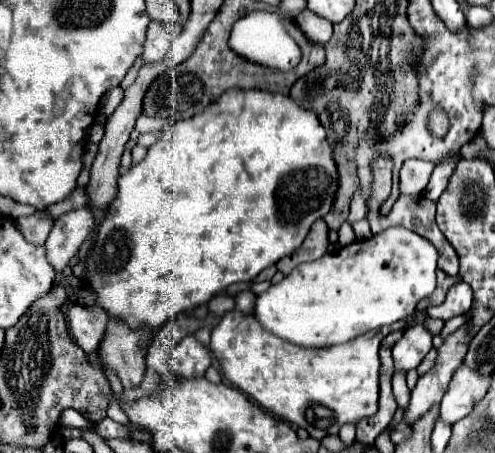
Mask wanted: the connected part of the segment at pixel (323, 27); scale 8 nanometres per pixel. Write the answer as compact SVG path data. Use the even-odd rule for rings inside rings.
M303 10L297 20L295 20L297 28L305 34L305 38L313 44L321 44L325 46L329 40L331 40L331 34L333 34L333 24L327 22L325 18L313 14L311 10Z

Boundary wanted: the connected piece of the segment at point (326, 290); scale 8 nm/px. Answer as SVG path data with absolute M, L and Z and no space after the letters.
M401 226L389 228L369 240L357 240L335 254L297 266L279 284L257 296L255 318L275 336L303 348L325 348L353 340L359 334L411 318L419 300L429 298L435 290L437 250L431 242Z

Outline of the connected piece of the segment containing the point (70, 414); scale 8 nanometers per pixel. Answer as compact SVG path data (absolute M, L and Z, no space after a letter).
M63 410L61 416L61 426L69 426L69 428L79 428L79 430L89 430L91 424L77 412L77 410Z

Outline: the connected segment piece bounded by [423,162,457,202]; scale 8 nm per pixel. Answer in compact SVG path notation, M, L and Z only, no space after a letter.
M447 162L447 164L435 166L435 170L433 170L433 174L431 174L431 180L429 180L429 184L427 184L425 192L423 192L423 196L425 196L427 200L433 200L433 202L439 200L439 196L441 196L441 194L445 192L445 188L447 188L447 180L449 180L451 172L455 170L455 164L457 164L457 162Z

